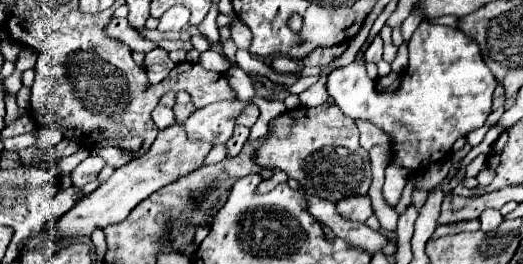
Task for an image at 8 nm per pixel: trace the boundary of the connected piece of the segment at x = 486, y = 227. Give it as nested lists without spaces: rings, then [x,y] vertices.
[[[489,210],[489,212],[483,212],[479,216],[479,222],[481,222],[481,230],[483,232],[493,232],[503,222],[503,216],[499,214],[499,210]]]

